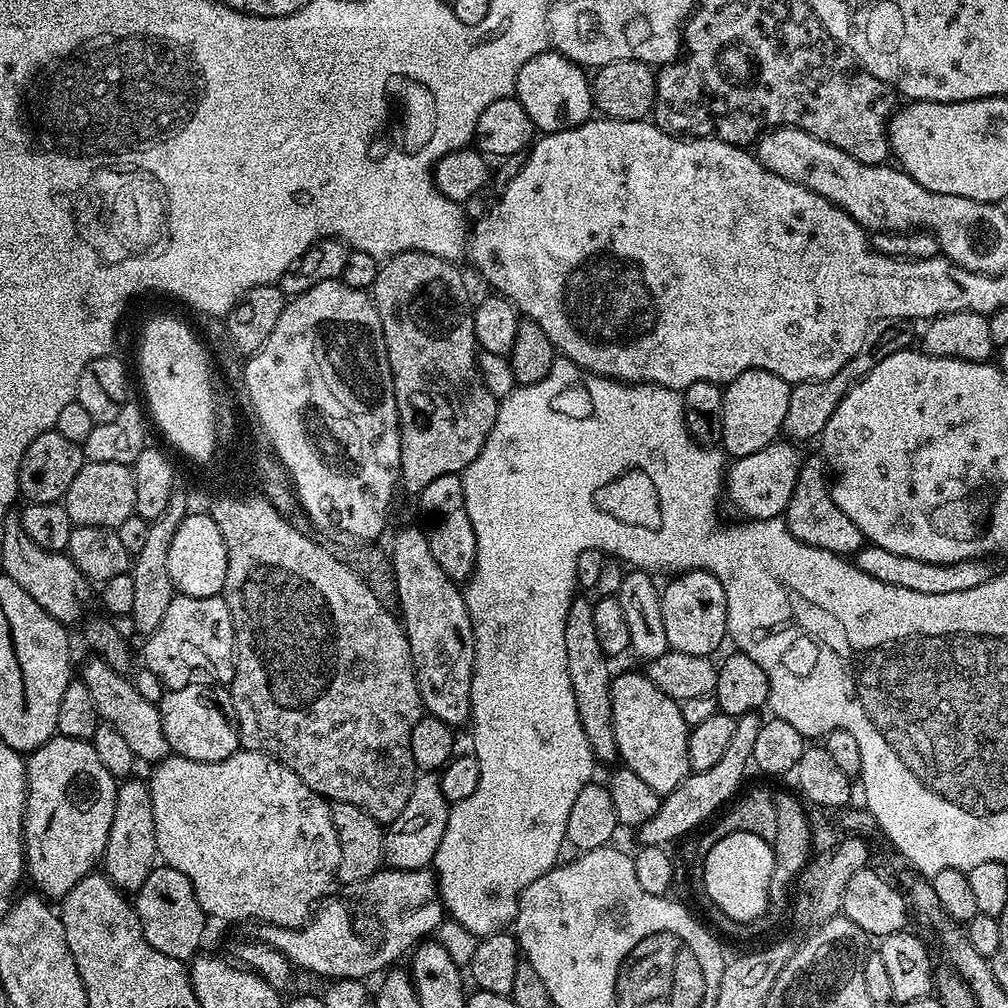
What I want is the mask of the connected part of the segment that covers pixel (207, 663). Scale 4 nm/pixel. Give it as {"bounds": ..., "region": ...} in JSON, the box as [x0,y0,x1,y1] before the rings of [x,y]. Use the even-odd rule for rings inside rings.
{"bounds":[144,595,236,689],"region":[[[173,595],[170,607],[162,622],[152,632],[147,633],[144,644],[144,664],[161,680],[165,689],[185,688],[191,684],[215,685],[215,680],[221,680],[224,686],[231,685],[236,654],[236,635],[232,611],[223,595],[210,598],[194,598],[193,596]]]}

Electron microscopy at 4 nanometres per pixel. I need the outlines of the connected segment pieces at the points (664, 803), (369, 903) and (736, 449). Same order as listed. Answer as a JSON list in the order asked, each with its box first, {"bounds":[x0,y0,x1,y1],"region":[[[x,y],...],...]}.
[{"bounds":[638,711,762,845],"region":[[[754,711],[746,713],[745,716],[736,717],[734,734],[730,737],[728,749],[723,752],[720,761],[716,765],[710,766],[710,770],[692,772],[685,776],[684,781],[674,791],[667,793],[661,799],[658,814],[654,814],[654,818],[650,818],[650,822],[646,822],[638,830],[641,845],[671,845],[671,840],[676,840],[679,836],[686,835],[687,832],[694,831],[693,833],[695,833],[701,825],[711,821],[725,807],[723,804],[739,790],[740,783],[743,782],[744,775],[747,774],[748,768],[750,769],[752,764],[754,742],[758,738],[758,730],[762,723],[760,715],[759,711]]]},{"bounds":[259,868,445,980],"region":[[[405,868],[381,870],[349,885],[341,896],[329,895],[300,927],[283,928],[269,924],[261,927],[259,939],[274,946],[274,950],[287,957],[297,969],[305,968],[316,976],[328,976],[327,978],[337,980],[364,980],[375,972],[383,973],[392,966],[387,964],[394,963],[404,951],[405,955],[417,942],[435,933],[445,919],[444,905],[438,899],[436,877],[428,868],[416,868],[412,872]]]},{"bounds":[722,370,792,457],"region":[[[746,370],[738,378],[728,381],[724,388],[722,406],[722,448],[729,457],[754,454],[773,443],[781,435],[786,406],[790,406],[792,389],[778,374],[766,370]]]}]

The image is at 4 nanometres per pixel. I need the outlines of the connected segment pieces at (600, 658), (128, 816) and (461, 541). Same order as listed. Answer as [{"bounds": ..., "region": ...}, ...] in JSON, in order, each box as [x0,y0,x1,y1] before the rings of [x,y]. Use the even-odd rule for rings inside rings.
[{"bounds":[566,595,616,761],"region":[[[577,595],[570,600],[570,610],[566,610],[566,666],[570,670],[570,682],[574,686],[574,702],[578,702],[578,718],[582,722],[582,728],[586,730],[586,738],[590,742],[590,750],[597,761],[616,760],[616,739],[614,738],[614,726],[612,725],[612,678],[613,669],[608,669],[610,658],[602,650],[598,643],[598,637],[594,630],[593,601]]]},{"bounds":[102,778,158,894],"region":[[[128,778],[117,787],[114,802],[114,818],[110,822],[110,834],[102,857],[102,872],[121,892],[134,894],[146,882],[158,860],[156,851],[156,827],[154,806],[150,790],[142,779]]]},{"bounds":[418,475,476,581],"region":[[[459,475],[434,478],[434,482],[430,482],[430,486],[418,494],[418,500],[424,511],[424,520],[428,523],[426,535],[434,562],[446,570],[451,580],[467,581],[476,565],[476,539],[474,526],[470,526],[470,514],[466,514],[463,479]]]}]

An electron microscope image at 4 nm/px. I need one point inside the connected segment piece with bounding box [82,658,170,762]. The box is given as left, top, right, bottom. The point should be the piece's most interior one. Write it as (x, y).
(119, 704)

